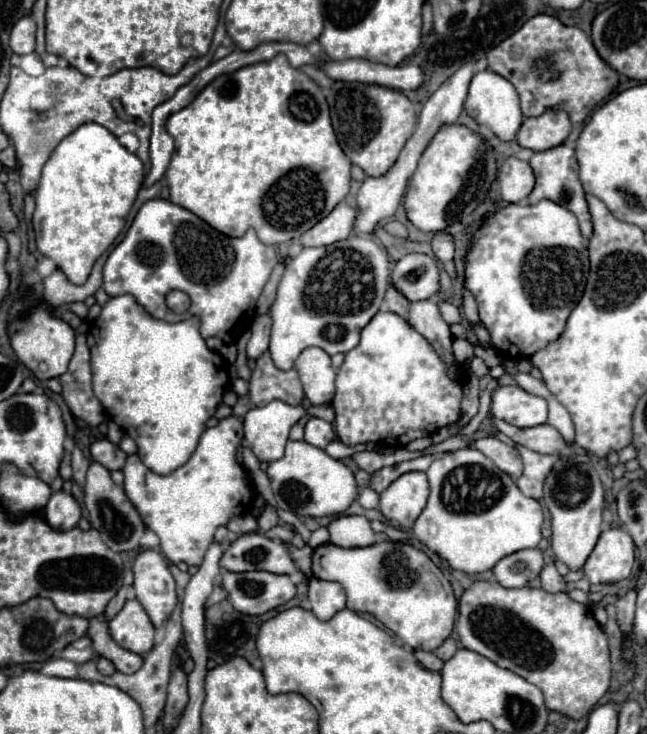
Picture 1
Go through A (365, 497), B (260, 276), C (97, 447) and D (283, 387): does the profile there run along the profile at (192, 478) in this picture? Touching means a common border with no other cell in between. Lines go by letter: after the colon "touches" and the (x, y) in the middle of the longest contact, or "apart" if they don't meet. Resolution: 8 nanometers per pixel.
A: apart
B: apart
C: touches (124, 463)
D: apart

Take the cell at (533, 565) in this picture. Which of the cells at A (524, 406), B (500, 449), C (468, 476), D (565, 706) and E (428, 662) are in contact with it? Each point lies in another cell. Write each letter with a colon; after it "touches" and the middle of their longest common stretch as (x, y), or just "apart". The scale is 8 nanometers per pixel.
A: apart
B: apart
C: touches (513, 553)
D: touches (508, 587)
E: apart

